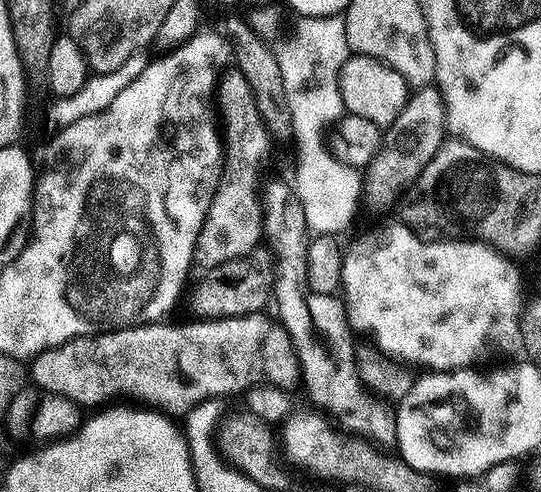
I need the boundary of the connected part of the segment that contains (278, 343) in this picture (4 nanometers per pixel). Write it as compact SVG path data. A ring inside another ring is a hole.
M257 313L255 315L239 315L233 319L207 319L203 318L200 323L188 323L185 327L170 327L165 322L145 323L142 327L123 327L117 331L102 331L98 335L83 335L77 339L66 341L57 347L51 347L48 351L42 352L40 355L30 361L30 379L32 379L37 388L41 392L50 395L65 395L70 401L80 404L84 409L96 409L101 405L108 405L111 399L120 399L125 395L125 400L135 401L137 404L143 405L148 409L155 409L164 412L169 417L183 417L196 406L197 403L205 403L207 399L215 399L217 397L225 397L224 395L236 395L249 391L255 383L269 383L275 387L283 387L292 389L292 386L301 382L300 378L300 362L296 356L294 345L290 341L290 337L286 333L286 329L271 314Z

